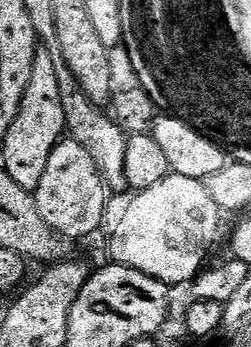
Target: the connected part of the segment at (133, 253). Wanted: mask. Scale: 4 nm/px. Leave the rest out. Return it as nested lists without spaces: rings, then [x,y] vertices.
[[[170,172],[169,176],[159,179],[155,187],[147,187],[142,193],[134,192],[129,206],[121,213],[113,234],[109,237],[109,253],[118,265],[126,265],[164,285],[188,286],[206,264],[205,256],[217,237],[217,228],[221,225],[222,210],[206,191],[204,181],[187,179],[187,175]]]

